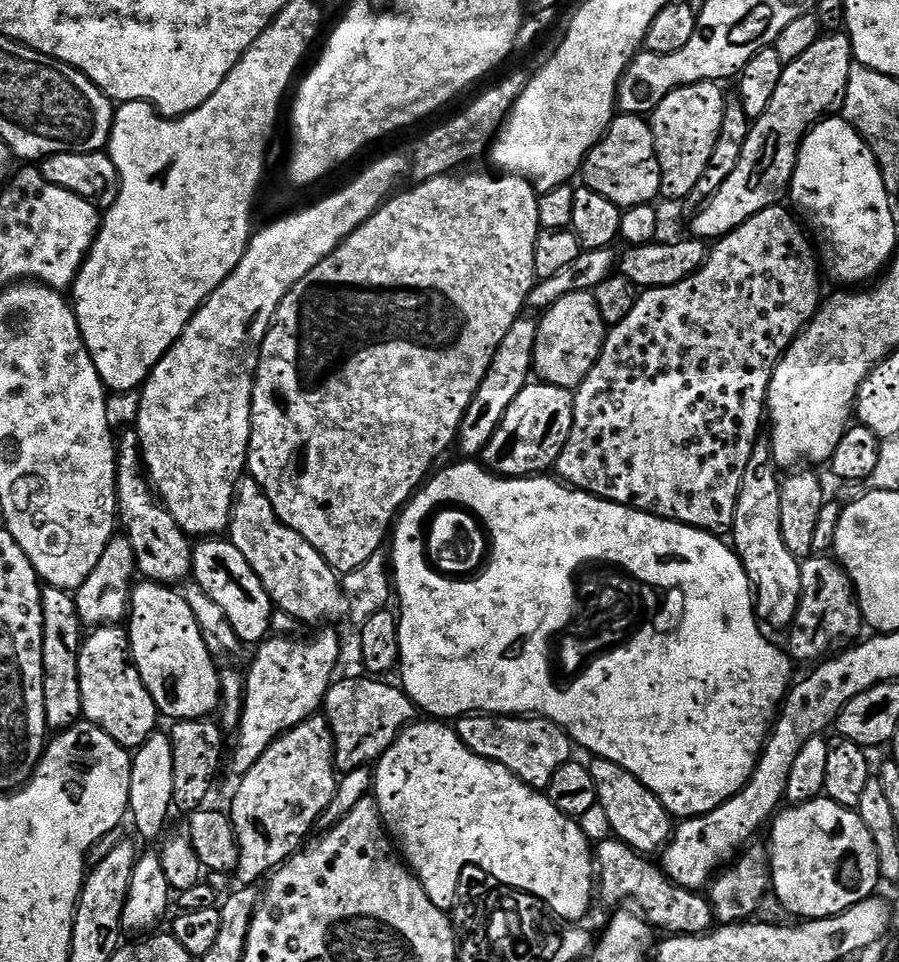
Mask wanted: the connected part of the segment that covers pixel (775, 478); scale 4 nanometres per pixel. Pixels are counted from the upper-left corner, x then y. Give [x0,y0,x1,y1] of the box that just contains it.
[730,438,802,630]

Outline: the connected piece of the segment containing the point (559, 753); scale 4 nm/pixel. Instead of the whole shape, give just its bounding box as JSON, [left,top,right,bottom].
[454,714,573,790]

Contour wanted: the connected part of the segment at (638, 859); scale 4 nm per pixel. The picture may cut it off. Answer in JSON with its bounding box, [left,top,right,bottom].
[594,838,714,936]

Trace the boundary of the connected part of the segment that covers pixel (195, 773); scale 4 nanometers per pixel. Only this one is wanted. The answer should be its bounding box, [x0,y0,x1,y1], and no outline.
[170,718,226,814]

